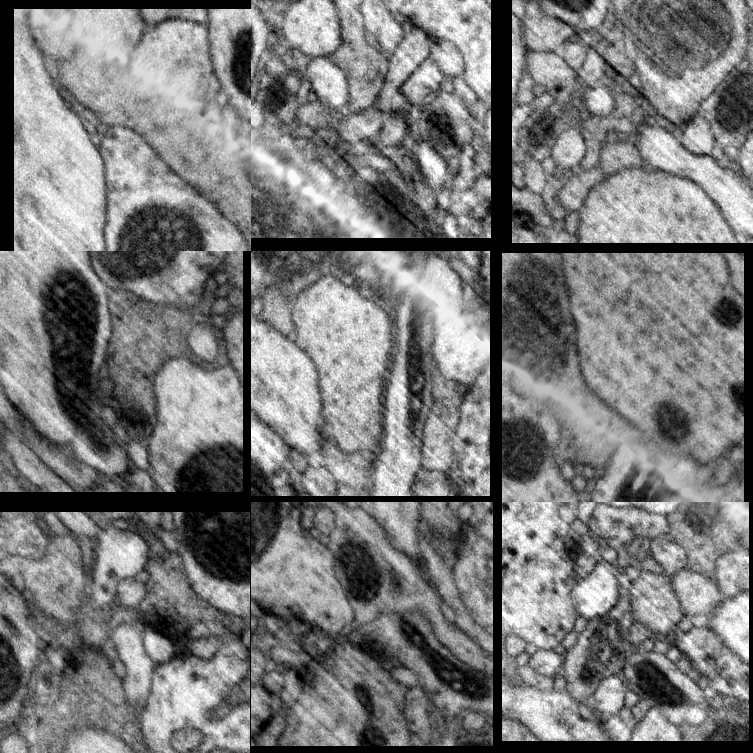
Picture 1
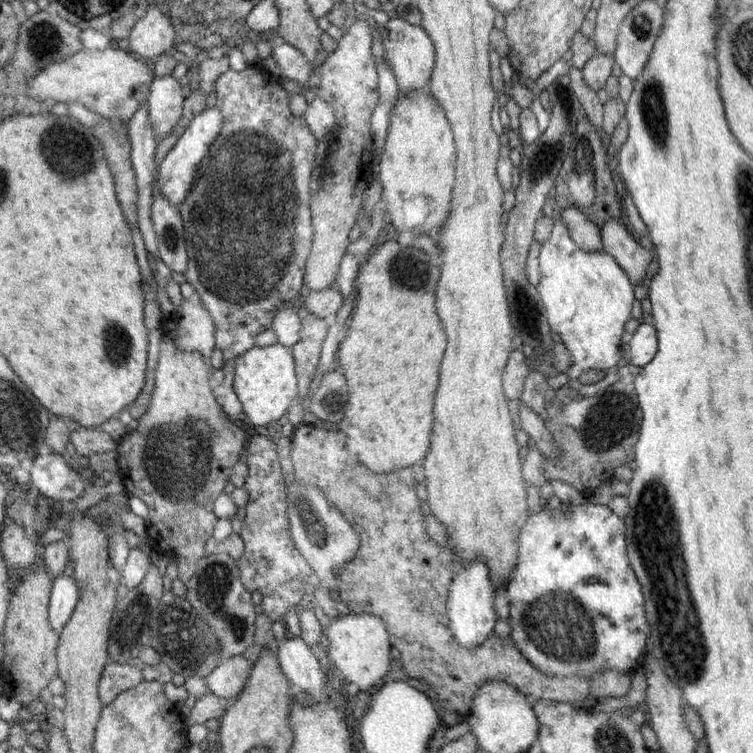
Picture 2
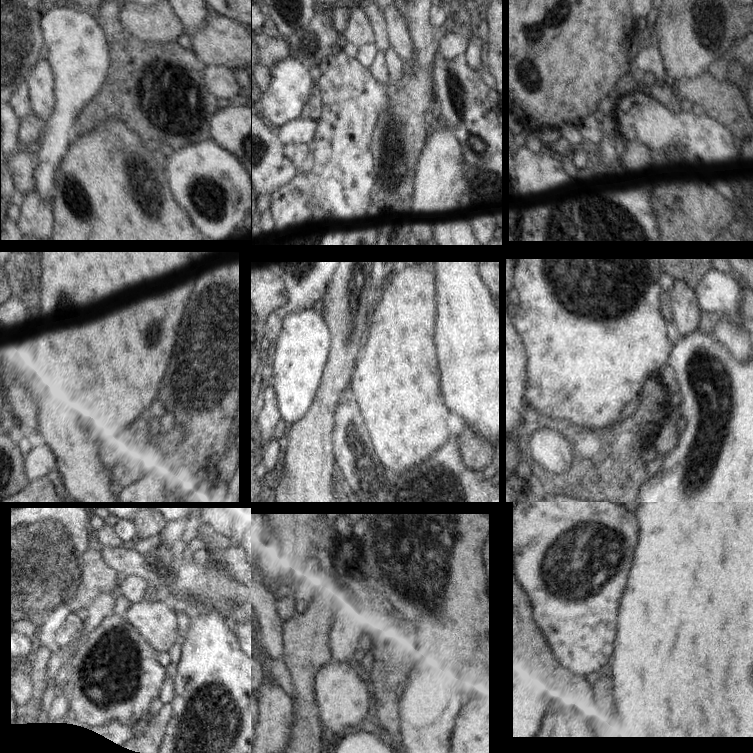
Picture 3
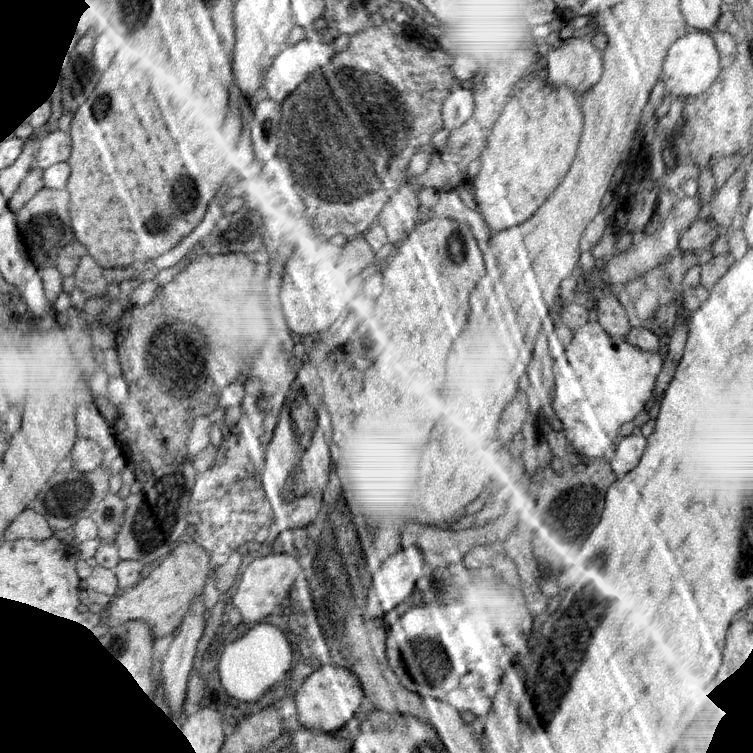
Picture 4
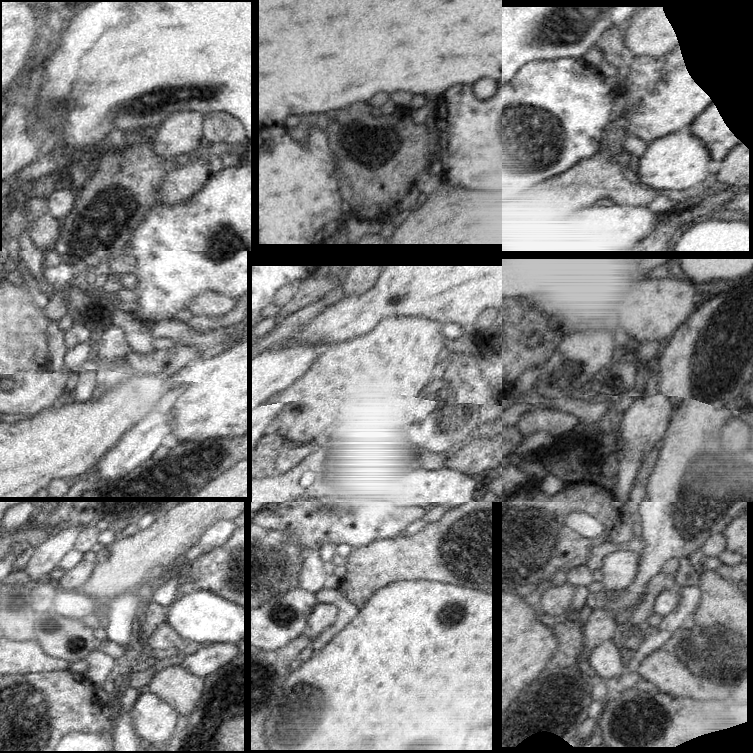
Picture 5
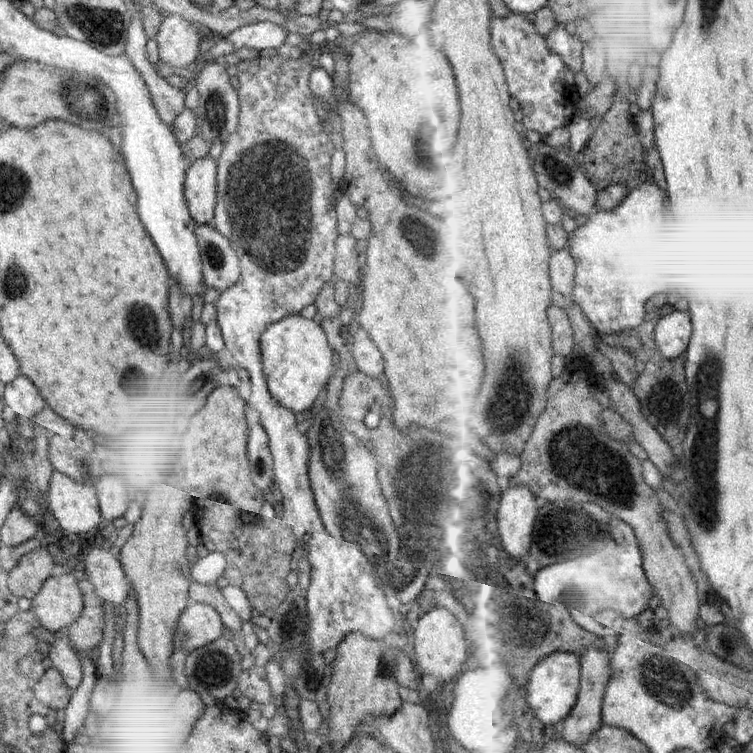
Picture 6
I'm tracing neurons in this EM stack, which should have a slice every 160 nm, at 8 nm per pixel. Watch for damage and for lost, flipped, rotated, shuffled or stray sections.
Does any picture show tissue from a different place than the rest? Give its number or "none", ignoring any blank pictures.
none

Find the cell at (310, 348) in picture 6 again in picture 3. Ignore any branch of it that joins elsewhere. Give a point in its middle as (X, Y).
(300, 356)

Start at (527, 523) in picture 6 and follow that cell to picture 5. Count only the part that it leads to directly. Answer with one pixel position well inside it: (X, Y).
(619, 226)

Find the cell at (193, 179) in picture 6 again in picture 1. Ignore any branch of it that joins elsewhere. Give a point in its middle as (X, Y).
(595, 592)

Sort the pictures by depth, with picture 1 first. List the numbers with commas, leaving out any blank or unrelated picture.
1, 3, 5, 2, 4, 6

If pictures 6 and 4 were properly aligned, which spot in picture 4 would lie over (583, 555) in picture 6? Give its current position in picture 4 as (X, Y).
(453, 626)

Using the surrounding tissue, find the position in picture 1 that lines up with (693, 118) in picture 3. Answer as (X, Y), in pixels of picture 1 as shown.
(202, 742)

